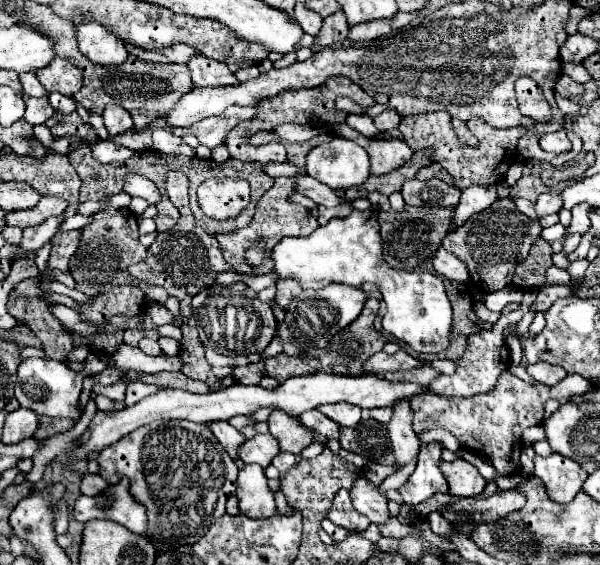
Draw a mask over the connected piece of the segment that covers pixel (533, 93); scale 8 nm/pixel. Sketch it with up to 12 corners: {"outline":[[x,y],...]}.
{"outline":[[533,80],[515,82],[521,114],[541,124],[551,106]]}

